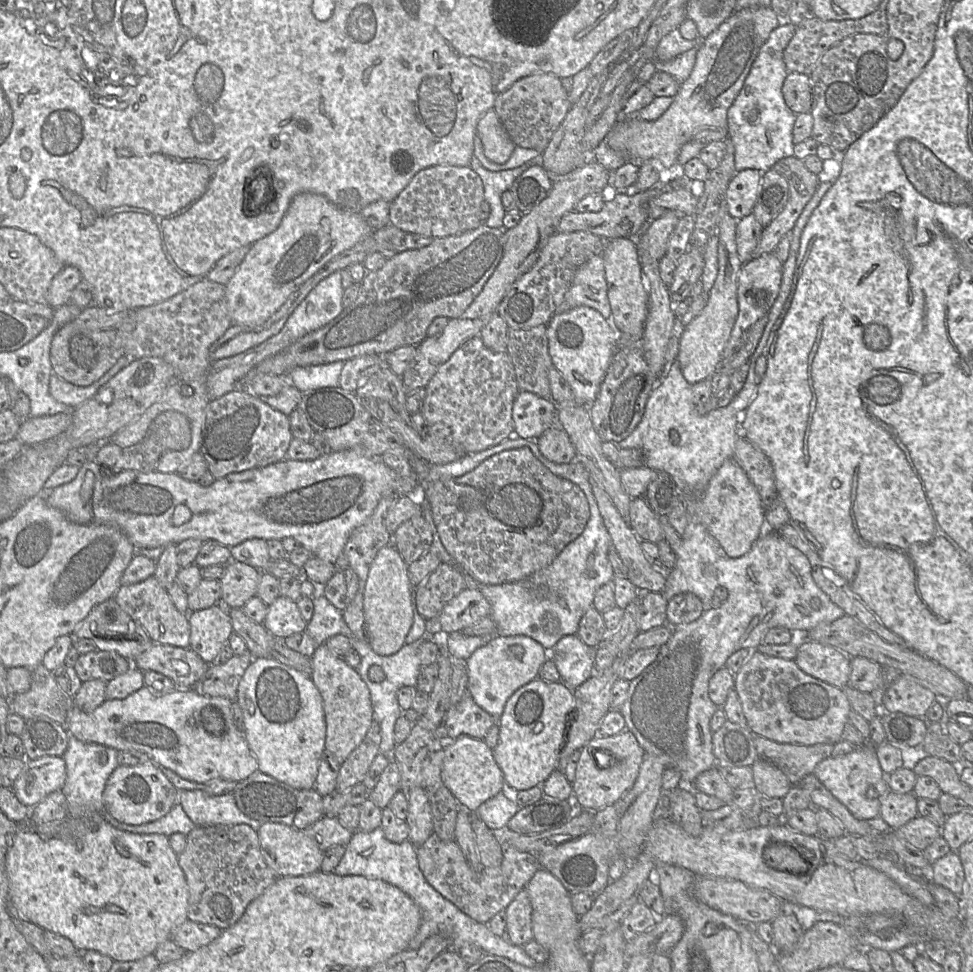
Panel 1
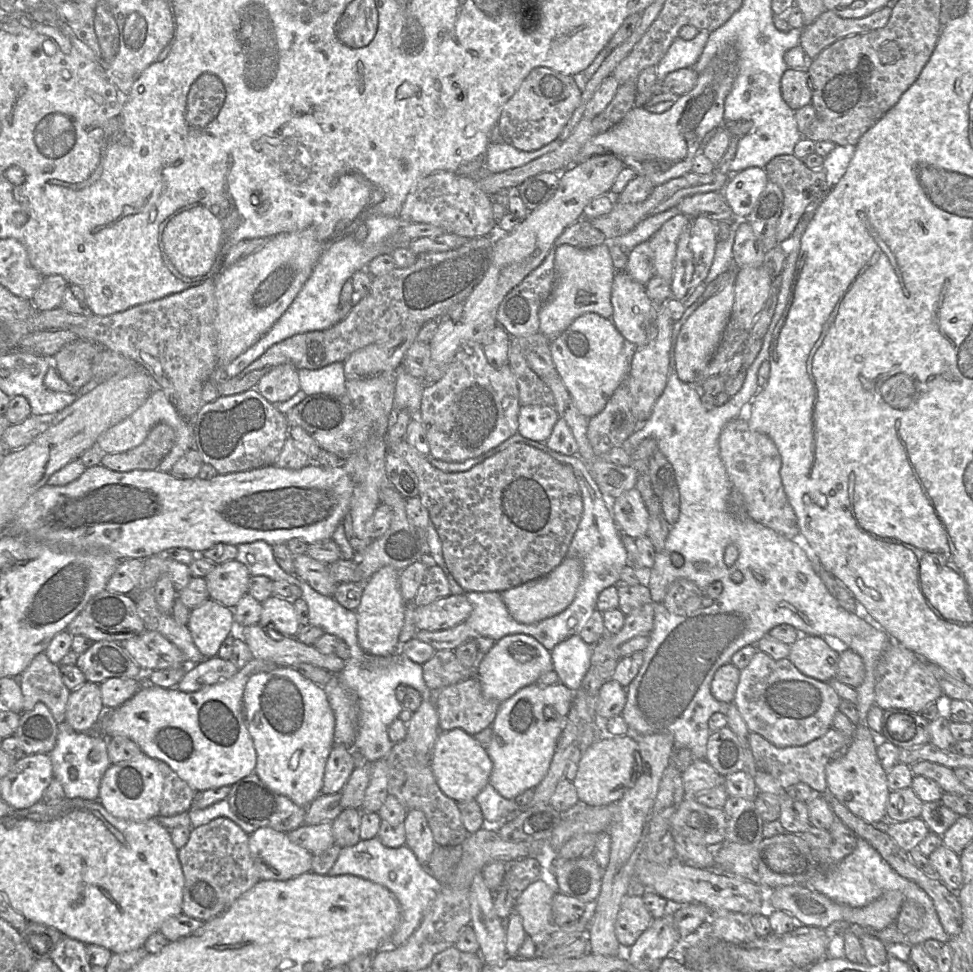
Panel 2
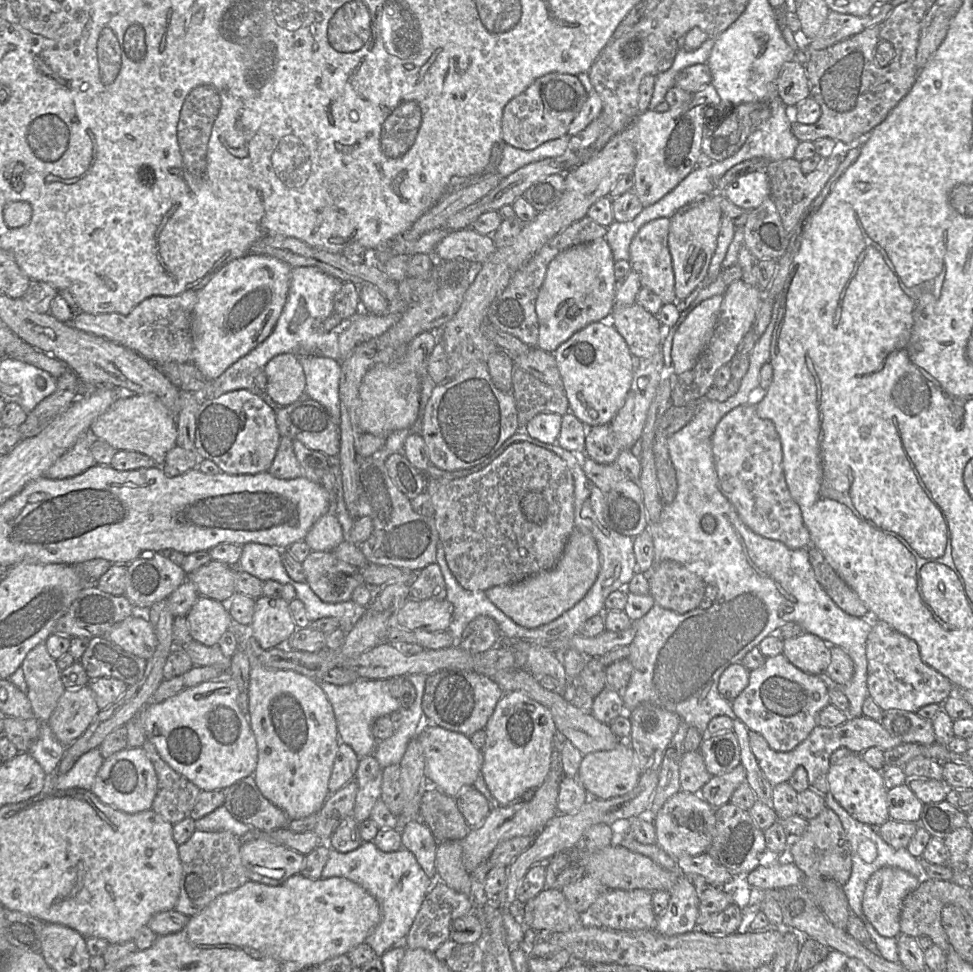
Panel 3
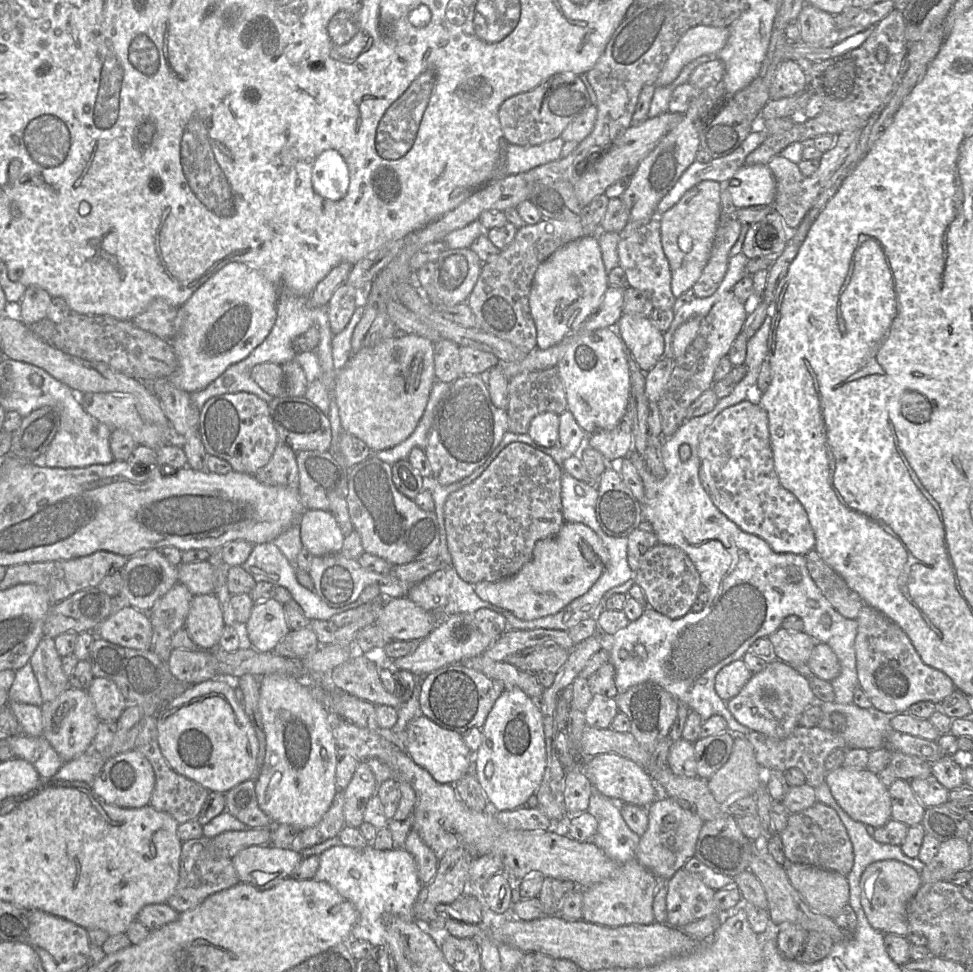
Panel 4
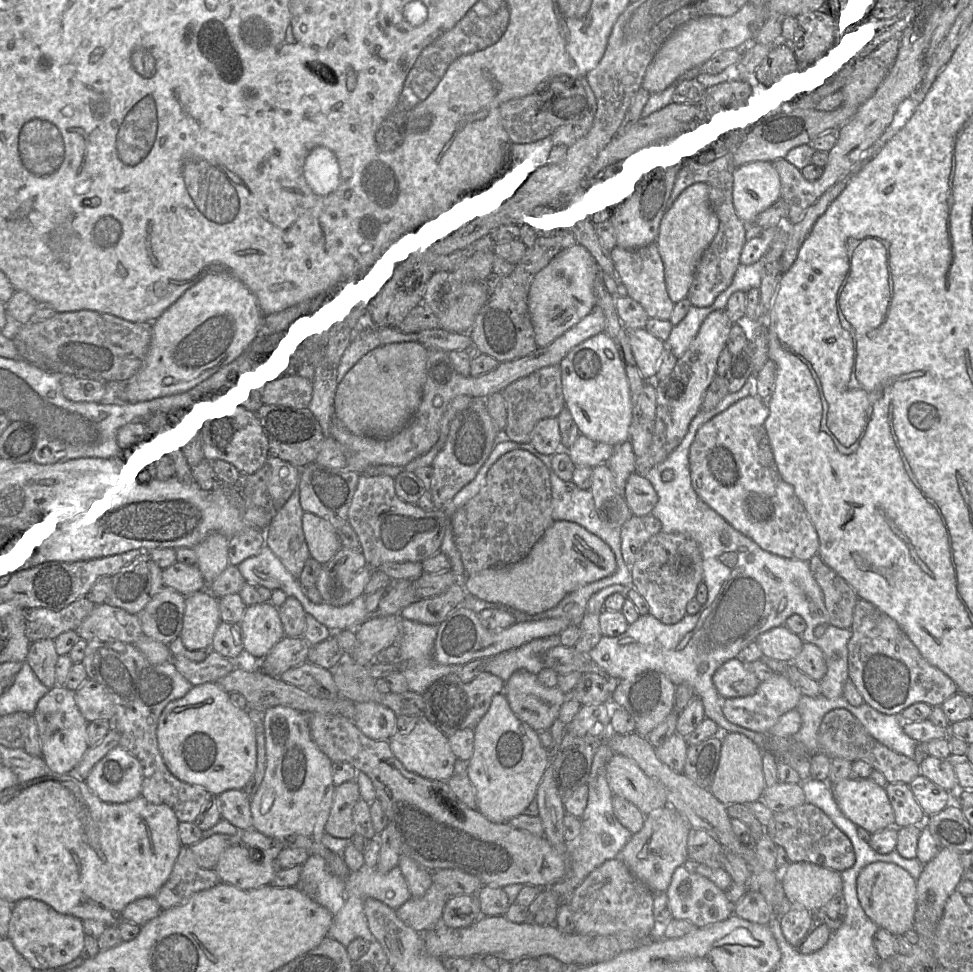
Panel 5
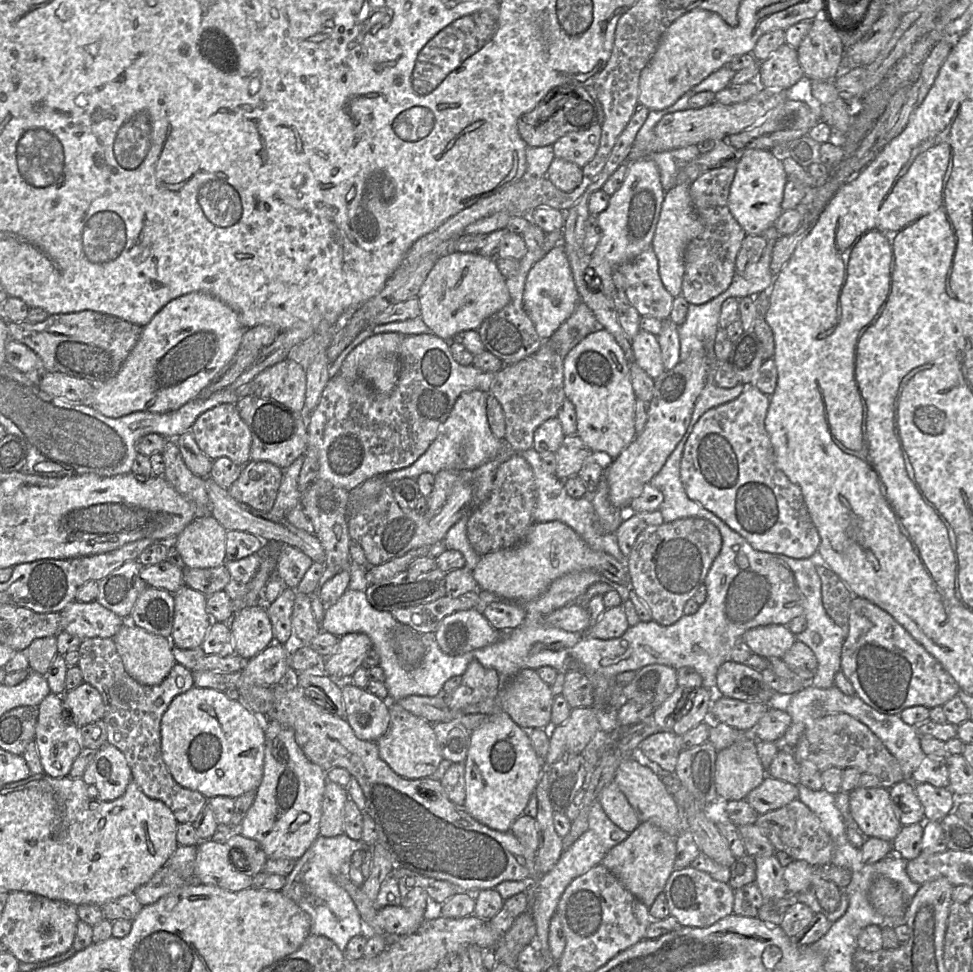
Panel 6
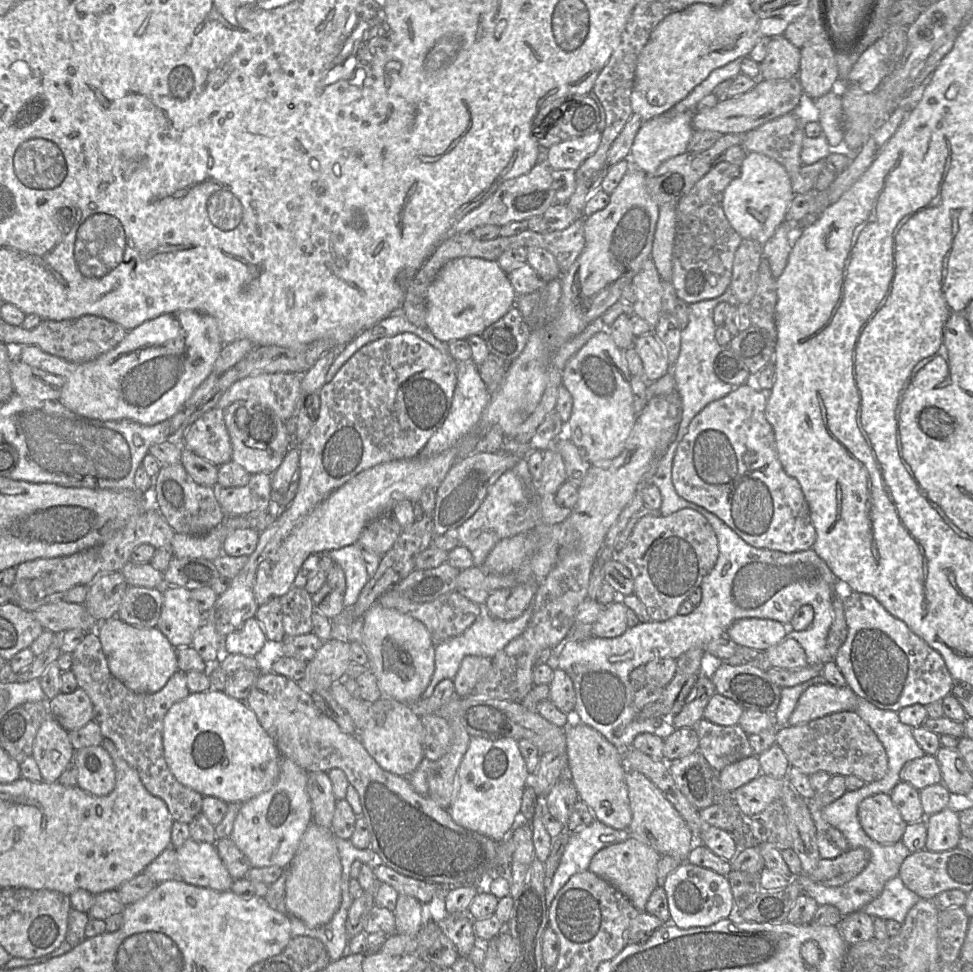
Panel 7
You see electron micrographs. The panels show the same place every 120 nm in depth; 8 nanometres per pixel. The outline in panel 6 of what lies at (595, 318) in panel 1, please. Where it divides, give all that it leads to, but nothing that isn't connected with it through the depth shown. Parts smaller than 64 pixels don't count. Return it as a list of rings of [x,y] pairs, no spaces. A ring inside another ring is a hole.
[[[605,329],[595,331],[563,358],[563,386],[576,413],[577,432],[585,446],[606,460],[616,458],[636,437],[635,402],[629,358]]]

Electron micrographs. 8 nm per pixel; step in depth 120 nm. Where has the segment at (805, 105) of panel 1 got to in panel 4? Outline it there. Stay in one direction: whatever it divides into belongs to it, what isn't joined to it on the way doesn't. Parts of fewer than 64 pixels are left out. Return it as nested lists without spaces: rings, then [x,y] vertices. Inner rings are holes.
[[[784,60],[769,87],[770,100],[794,96],[808,88],[808,77],[796,61]]]

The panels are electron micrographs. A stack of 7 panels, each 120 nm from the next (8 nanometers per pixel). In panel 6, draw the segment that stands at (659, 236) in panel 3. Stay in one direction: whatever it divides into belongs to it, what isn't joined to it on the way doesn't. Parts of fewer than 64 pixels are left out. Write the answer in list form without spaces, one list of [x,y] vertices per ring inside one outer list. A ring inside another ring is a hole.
[[[649,247],[617,269],[625,279],[625,299],[641,316],[668,319],[674,298],[665,289],[658,271],[658,259]]]

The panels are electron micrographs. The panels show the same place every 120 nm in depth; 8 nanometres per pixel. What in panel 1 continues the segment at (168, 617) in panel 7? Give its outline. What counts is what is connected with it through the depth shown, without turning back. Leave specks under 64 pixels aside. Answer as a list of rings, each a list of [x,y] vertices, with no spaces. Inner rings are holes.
[[[219,603],[206,609],[189,612],[188,622],[190,624],[189,648],[196,652],[209,665],[215,664],[215,658],[234,633],[228,609],[222,603]]]

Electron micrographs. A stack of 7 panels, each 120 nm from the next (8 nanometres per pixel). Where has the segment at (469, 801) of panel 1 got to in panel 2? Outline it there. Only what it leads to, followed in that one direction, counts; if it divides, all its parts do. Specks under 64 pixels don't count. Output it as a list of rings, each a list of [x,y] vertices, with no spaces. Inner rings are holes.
[[[462,729],[441,731],[430,755],[430,766],[440,790],[457,803],[476,799],[489,784],[493,763],[486,751]]]

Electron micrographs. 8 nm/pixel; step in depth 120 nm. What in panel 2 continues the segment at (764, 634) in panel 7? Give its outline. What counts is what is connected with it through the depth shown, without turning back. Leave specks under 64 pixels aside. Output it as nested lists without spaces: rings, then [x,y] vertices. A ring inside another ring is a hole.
[[[800,635],[790,645],[788,658],[804,675],[829,682],[837,673],[839,641],[831,636]]]

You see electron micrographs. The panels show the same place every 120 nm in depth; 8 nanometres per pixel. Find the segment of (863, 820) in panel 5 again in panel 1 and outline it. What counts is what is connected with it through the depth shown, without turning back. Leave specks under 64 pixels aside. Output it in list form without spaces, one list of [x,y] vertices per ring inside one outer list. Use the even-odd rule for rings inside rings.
[[[867,741],[845,755],[823,759],[813,771],[826,789],[859,820],[871,820],[878,817],[882,800],[890,790],[887,775],[881,769],[878,761],[876,747]]]

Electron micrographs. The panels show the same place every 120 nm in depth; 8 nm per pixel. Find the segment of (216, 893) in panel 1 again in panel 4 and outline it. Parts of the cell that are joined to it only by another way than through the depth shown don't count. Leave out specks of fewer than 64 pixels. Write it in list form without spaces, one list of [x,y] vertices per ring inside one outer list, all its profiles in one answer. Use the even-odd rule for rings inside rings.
[[[201,837],[182,843],[179,880],[167,904],[179,914],[193,909],[209,895],[230,888],[240,882],[231,858],[215,858],[209,851],[210,839]]]

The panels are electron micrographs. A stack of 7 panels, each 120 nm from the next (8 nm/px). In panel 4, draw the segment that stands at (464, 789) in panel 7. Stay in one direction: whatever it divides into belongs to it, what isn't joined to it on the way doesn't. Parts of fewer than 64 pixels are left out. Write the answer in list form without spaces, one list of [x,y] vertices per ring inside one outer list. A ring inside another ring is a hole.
[[[508,688],[495,701],[483,726],[481,744],[474,753],[476,778],[494,811],[515,810],[524,806],[539,788],[546,769],[546,745],[543,716],[538,701],[533,701],[519,688]]]

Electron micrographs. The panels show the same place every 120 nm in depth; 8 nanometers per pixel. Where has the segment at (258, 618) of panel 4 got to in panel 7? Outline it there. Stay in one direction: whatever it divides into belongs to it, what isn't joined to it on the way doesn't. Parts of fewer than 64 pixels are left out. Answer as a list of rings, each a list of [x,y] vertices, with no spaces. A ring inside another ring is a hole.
[[[252,617],[243,626],[223,638],[223,654],[255,656],[264,646],[267,637],[261,623]]]

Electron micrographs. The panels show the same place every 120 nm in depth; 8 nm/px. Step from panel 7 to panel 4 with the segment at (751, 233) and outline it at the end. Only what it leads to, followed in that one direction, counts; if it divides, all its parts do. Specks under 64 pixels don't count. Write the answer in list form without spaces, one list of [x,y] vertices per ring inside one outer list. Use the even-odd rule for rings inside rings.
[[[744,164],[730,179],[728,190],[737,208],[773,205],[776,181],[767,164]]]

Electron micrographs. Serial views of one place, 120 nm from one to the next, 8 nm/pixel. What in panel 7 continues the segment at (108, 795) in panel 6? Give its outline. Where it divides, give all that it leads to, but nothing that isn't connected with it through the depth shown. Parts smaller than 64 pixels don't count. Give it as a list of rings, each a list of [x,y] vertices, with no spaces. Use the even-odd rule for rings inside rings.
[[[102,745],[77,750],[73,761],[78,769],[79,788],[98,797],[113,791],[116,783],[115,765]]]

